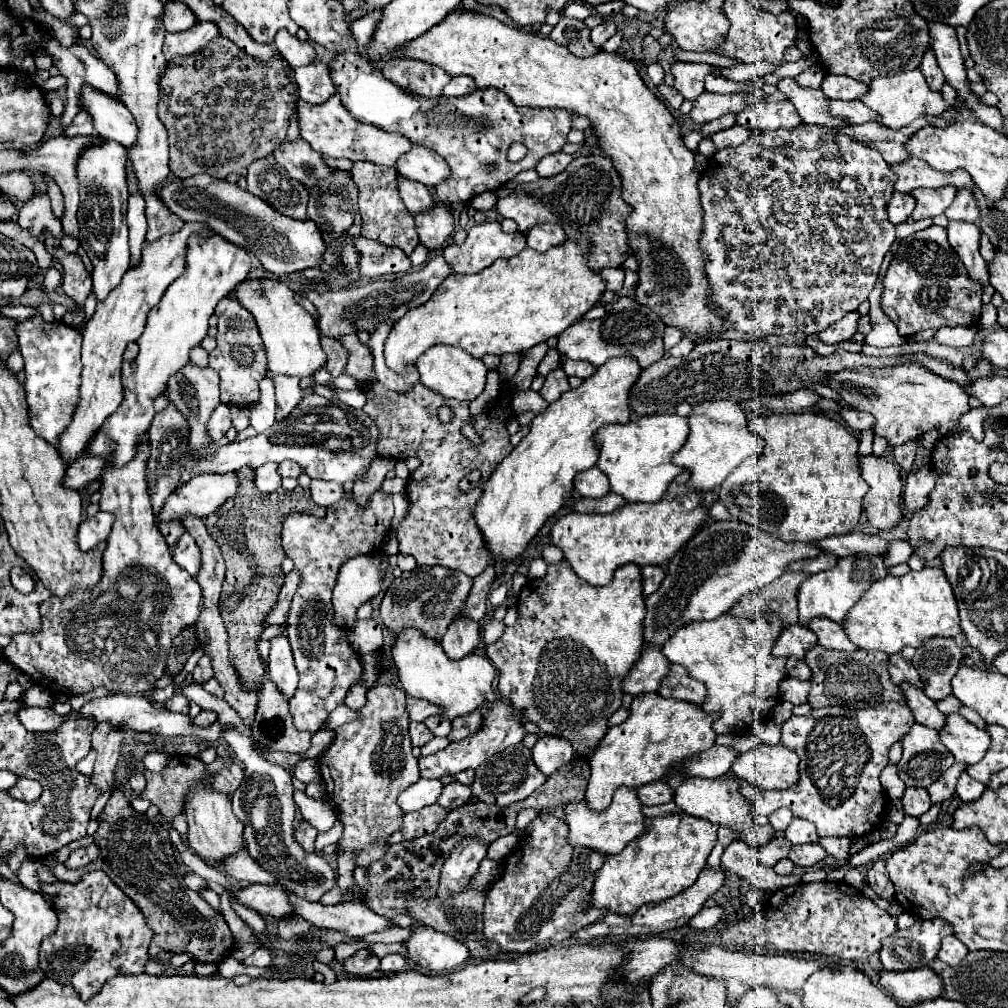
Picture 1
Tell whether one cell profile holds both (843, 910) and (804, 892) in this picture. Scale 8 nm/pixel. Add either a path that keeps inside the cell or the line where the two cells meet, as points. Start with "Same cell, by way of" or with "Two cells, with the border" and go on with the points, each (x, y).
Same cell, by way of (840, 912), (825, 915)

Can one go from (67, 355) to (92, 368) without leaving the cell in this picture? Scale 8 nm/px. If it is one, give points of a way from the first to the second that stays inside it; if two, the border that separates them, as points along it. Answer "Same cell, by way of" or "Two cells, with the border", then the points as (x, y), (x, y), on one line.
Two cells, with the border (71, 419), (72, 412), (75, 410), (76, 402), (79, 398), (80, 378), (83, 370), (83, 364), (80, 360), (80, 356), (82, 354), (82, 334)

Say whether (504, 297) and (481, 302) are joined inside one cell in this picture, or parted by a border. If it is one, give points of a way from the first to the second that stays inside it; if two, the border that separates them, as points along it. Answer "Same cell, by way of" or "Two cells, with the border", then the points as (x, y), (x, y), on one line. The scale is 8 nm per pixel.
Same cell, by way of (492, 306)

